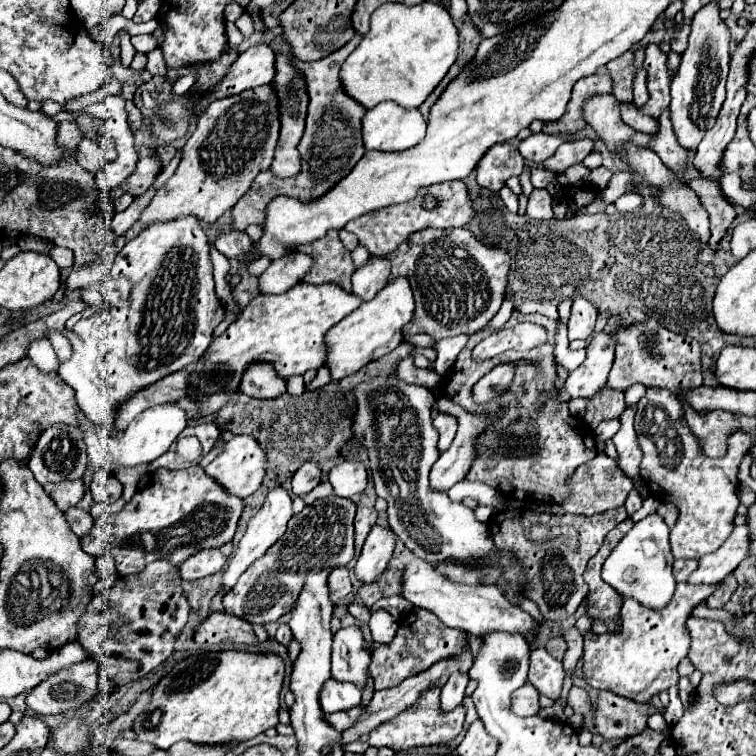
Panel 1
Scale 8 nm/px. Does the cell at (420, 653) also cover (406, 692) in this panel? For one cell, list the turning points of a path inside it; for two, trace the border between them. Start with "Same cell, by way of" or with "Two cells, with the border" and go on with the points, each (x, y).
Two cells, with the border (375, 690), (399, 686), (406, 678), (421, 674), (424, 670), (428, 670), (429, 667), (435, 666), (436, 662), (461, 655), (468, 646)

